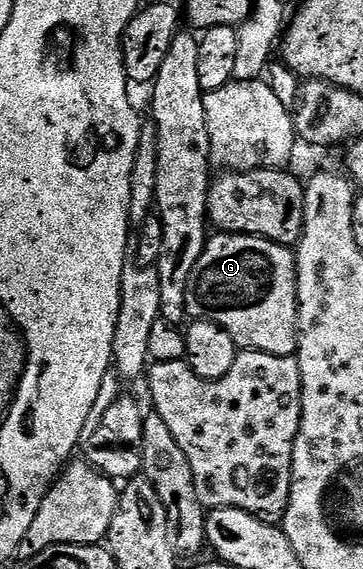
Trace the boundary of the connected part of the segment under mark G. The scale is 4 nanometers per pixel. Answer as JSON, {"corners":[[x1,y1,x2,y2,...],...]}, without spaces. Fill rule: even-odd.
{"corners":[[212,234,189,273,187,309,192,316,221,325,225,333,233,337,236,348,274,355,295,355,299,334,299,298,294,250,282,243,274,243,272,239,263,239,260,235]]}

